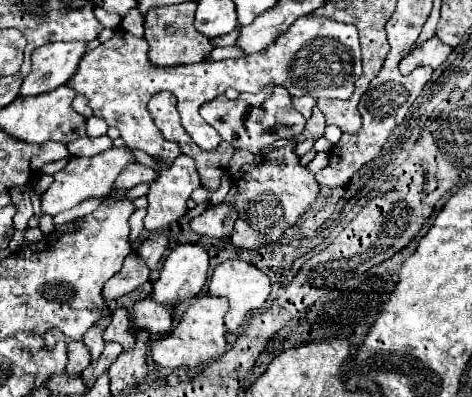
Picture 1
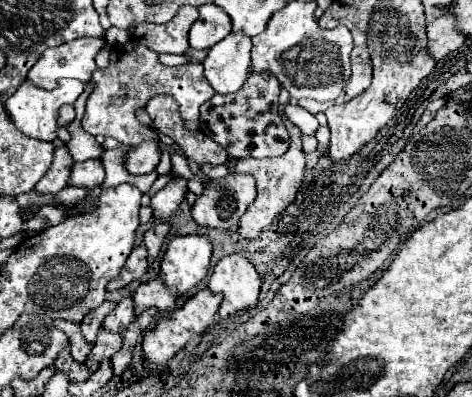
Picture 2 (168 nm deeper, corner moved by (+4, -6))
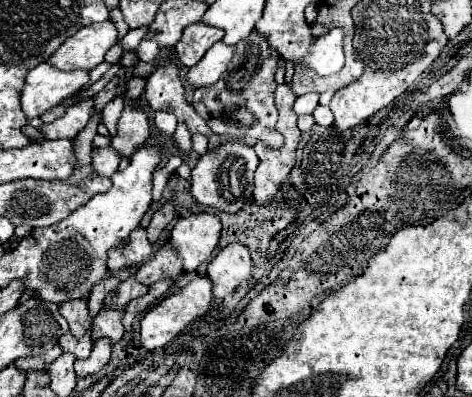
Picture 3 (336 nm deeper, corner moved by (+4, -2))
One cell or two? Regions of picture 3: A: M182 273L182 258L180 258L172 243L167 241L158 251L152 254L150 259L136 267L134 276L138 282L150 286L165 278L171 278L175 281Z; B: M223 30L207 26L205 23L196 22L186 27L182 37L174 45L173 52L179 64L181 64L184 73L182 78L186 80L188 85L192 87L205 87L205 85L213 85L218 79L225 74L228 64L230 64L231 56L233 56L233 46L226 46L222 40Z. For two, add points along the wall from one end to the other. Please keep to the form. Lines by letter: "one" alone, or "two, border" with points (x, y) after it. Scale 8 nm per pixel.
A: one
B: two, border (220, 40), (215, 42), (198, 62), (185, 70)

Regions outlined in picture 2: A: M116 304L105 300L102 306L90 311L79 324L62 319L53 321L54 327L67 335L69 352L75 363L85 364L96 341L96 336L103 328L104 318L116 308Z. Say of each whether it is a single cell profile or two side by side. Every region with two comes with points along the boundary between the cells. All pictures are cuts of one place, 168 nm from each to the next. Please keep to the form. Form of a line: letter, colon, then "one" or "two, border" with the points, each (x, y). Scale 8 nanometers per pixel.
A: two, border (79, 323), (81, 336), (92, 345)

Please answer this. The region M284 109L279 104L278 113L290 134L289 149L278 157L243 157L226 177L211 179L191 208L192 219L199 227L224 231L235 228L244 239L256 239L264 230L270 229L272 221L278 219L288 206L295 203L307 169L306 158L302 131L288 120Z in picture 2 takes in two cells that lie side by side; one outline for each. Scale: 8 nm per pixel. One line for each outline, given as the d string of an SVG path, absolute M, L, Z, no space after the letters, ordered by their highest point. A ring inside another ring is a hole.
M279 104L278 113L284 120L286 129L290 134L290 146L286 153L278 157L243 157L243 159L238 160L233 169L233 172L237 174L251 175L251 178L254 178L257 192L254 202L246 208L246 212L241 216L239 226L236 229L244 239L256 239L262 235L264 230L270 229L272 221L278 219L288 206L295 203L298 190L302 186L307 169L306 158L303 153L303 134L298 126L288 120L284 109L285 107Z
M229 172L226 177L213 178L208 186L204 187L202 195L198 196L191 208L192 219L199 227L210 229L237 229L239 220L246 208L254 202L257 195L254 178L251 175Z

